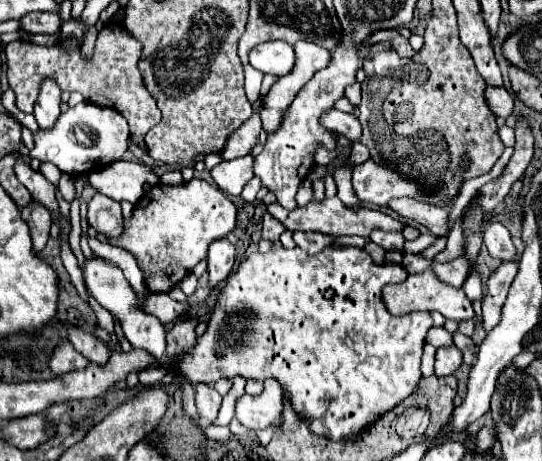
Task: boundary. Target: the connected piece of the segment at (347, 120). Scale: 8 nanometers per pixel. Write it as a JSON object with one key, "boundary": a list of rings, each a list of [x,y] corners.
{"boundary":[[[329,109],[329,111],[325,111],[321,115],[321,125],[327,127],[329,131],[339,131],[339,133],[347,135],[353,141],[361,137],[361,123],[351,113],[343,113],[343,111],[337,111],[337,109]]]}

